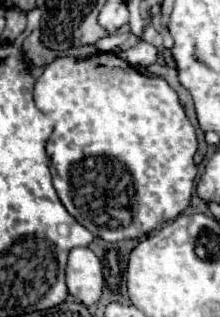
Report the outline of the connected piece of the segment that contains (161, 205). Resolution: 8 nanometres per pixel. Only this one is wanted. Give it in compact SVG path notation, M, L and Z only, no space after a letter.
M95 53L89 57L67 55L67 57L57 57L55 61L51 61L45 67L43 75L37 79L35 105L41 113L45 113L47 117L51 117L55 121L55 129L47 141L47 157L49 157L49 169L53 175L55 191L57 191L61 203L65 205L65 209L93 235L97 235L109 243L117 243L123 239L135 239L135 237L141 237L141 235L157 229L161 223L175 219L179 213L183 213L187 209L193 187L195 187L195 175L197 175L197 167L193 165L193 155L197 151L197 137L195 137L195 129L193 129L191 121L187 119L187 115L179 103L179 97L175 95L175 91L169 87L169 83L165 79L141 75L135 67L131 67L125 59L117 57L115 53Z

